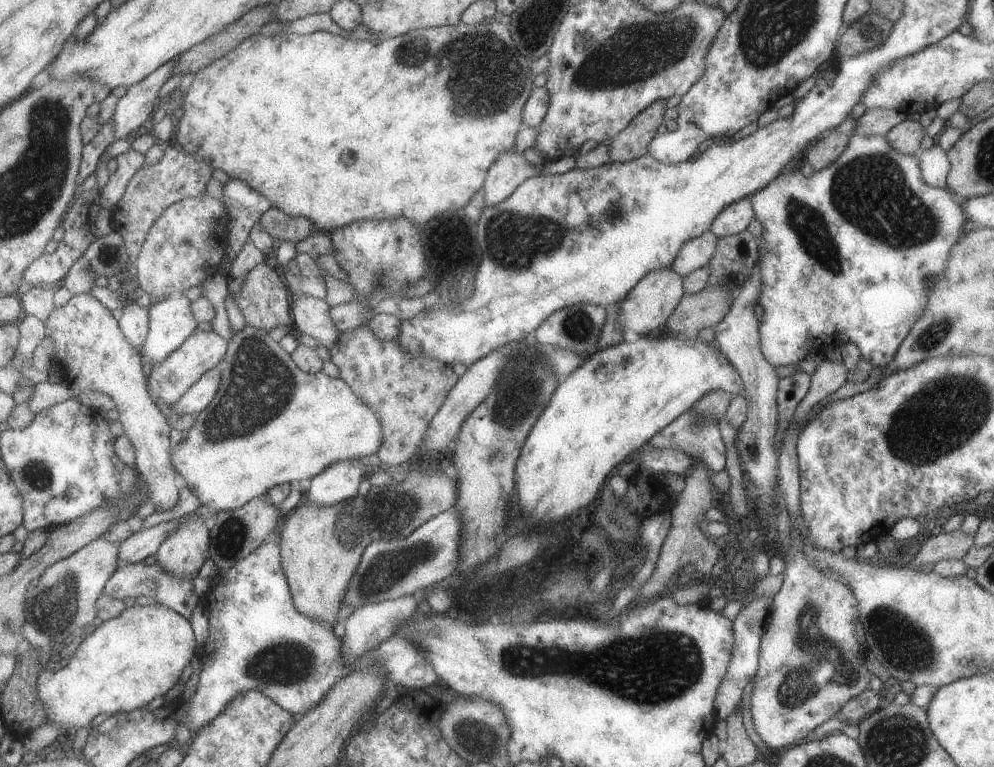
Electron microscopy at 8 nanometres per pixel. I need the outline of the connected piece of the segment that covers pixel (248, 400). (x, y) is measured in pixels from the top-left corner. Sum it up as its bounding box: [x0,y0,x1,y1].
[172,325,385,511]

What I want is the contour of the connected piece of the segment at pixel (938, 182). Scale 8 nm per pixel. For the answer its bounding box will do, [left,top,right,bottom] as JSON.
[917,145,950,189]

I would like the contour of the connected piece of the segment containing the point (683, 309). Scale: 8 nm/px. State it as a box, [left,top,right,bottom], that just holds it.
[665,284,731,337]

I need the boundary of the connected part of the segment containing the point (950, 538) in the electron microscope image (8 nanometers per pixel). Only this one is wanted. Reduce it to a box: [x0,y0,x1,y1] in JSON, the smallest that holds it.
[909,530,973,567]

